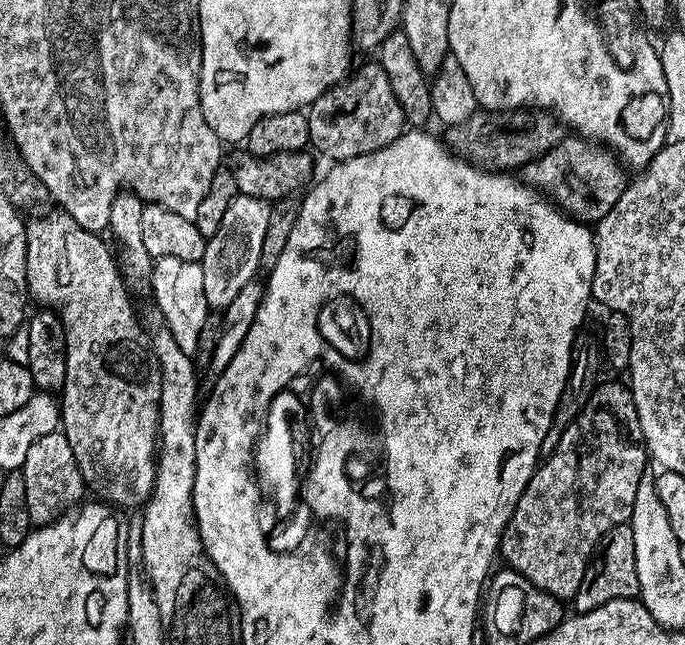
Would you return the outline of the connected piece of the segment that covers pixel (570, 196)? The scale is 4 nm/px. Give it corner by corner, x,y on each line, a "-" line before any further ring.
575,134
565,135
564,140
553,149
534,158
522,169
525,184
543,192
571,220
589,226
595,226
602,218
606,218
606,214
610,214
610,210
614,210
618,198
622,198
624,189
630,183
627,174
619,159
603,144

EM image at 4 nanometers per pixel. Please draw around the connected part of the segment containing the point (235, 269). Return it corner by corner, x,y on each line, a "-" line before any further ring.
236,196
226,209
226,215
218,225
218,231
207,237
208,245
200,259
202,266
202,294
206,294
209,309
223,310
246,286
246,282
257,279
262,241
269,224
269,201

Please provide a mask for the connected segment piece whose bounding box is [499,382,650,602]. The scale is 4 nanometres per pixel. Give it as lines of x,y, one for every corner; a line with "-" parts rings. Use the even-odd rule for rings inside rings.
624,382
604,383
597,383
584,409
577,414
574,422
564,427
558,446
547,453
546,459
533,472
500,538
499,555
502,560
504,556
503,563
521,572
527,580
534,582
534,586
546,590
546,594
557,596
562,602
571,601
578,586
582,586
582,574
586,574
586,566
600,539
614,526
631,521
634,498
638,498
638,486
646,474
644,463
650,460
644,447
644,435
631,387

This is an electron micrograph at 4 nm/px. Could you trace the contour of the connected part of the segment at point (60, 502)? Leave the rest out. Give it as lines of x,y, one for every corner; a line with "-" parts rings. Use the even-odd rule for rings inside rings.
57,430
46,434
46,438
38,438
26,454
22,471
26,478
26,510
30,510
33,525
50,524
85,499
84,479
78,470
74,450
70,450
70,442
63,431

